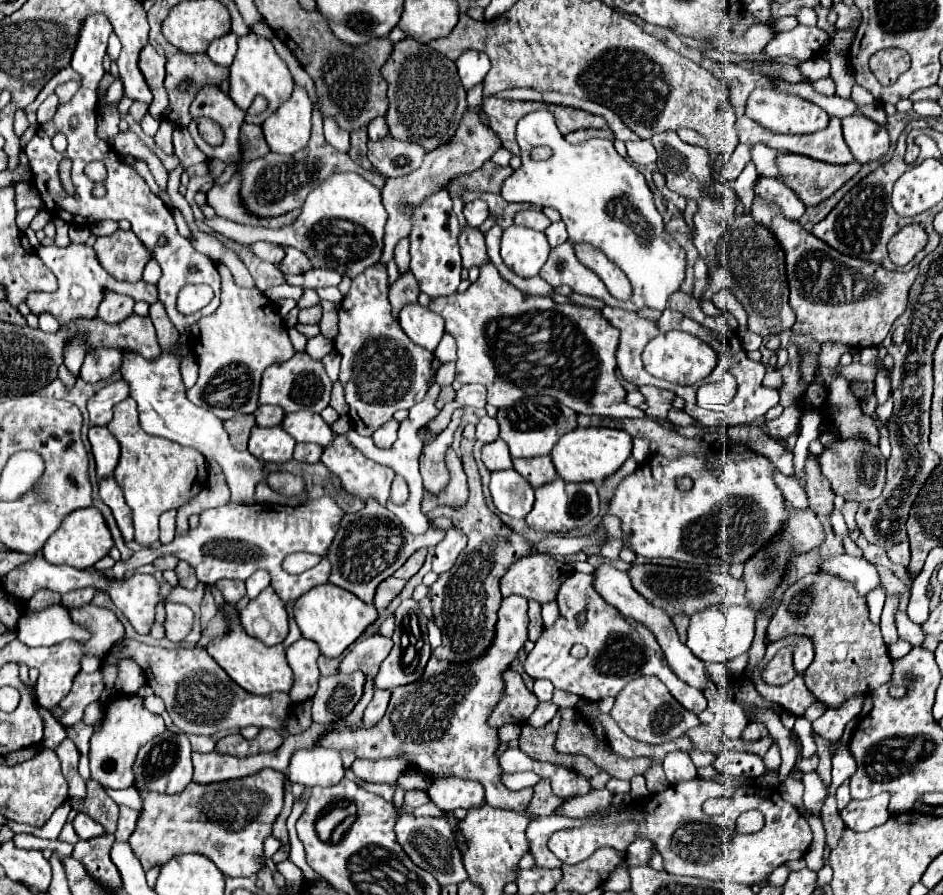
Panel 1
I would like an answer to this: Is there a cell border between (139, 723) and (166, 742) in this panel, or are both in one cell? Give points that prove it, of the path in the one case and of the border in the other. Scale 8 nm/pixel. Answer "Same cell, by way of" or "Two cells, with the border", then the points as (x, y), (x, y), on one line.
Two cells, with the border (135, 785), (135, 774), (132, 770), (132, 764), (135, 764), (136, 754), (138, 754), (143, 745), (146, 745), (151, 739), (158, 737), (167, 730)

